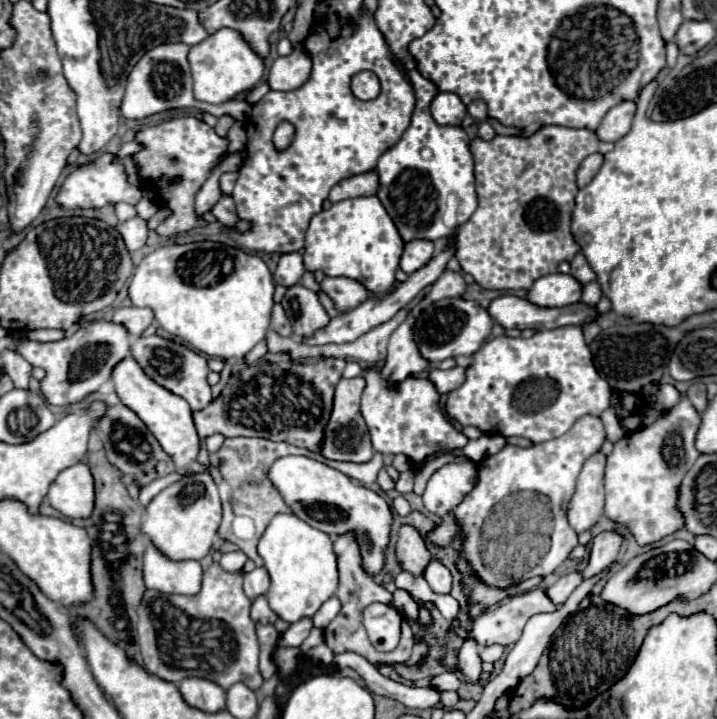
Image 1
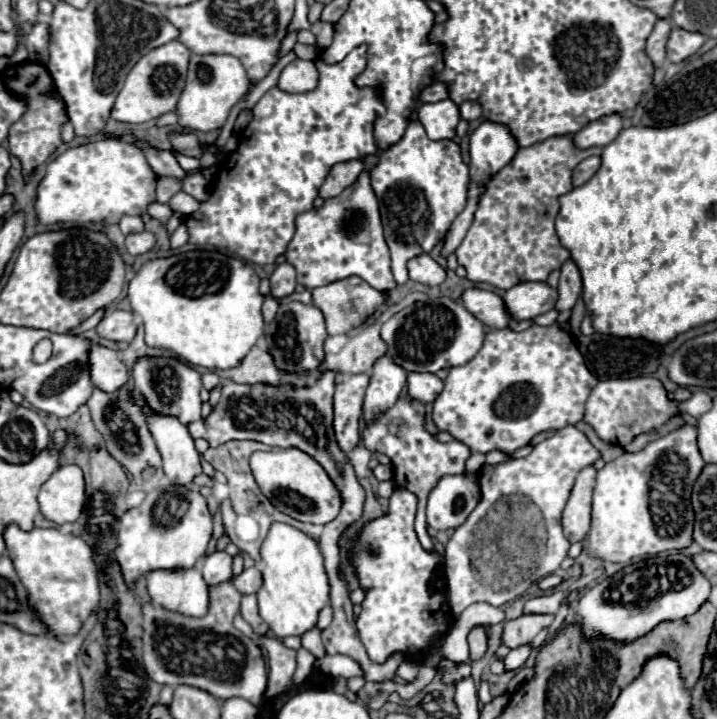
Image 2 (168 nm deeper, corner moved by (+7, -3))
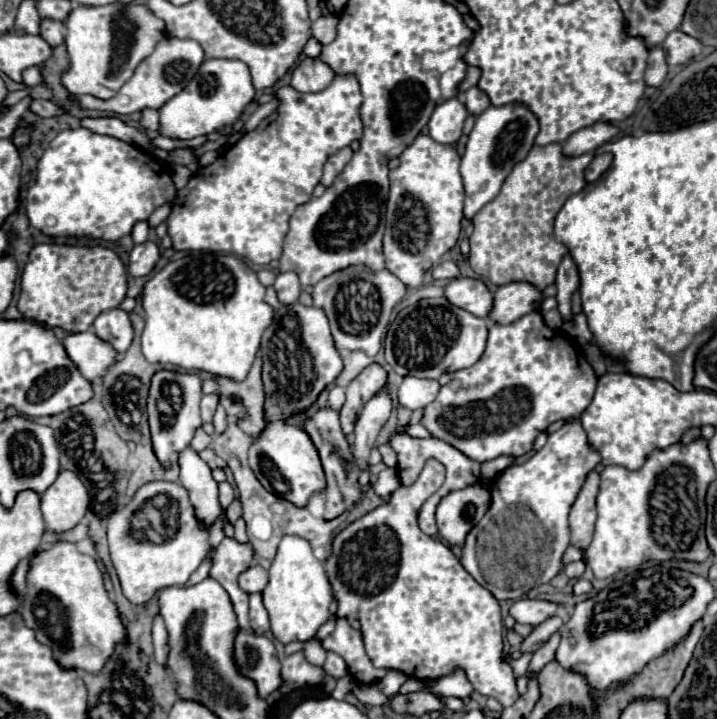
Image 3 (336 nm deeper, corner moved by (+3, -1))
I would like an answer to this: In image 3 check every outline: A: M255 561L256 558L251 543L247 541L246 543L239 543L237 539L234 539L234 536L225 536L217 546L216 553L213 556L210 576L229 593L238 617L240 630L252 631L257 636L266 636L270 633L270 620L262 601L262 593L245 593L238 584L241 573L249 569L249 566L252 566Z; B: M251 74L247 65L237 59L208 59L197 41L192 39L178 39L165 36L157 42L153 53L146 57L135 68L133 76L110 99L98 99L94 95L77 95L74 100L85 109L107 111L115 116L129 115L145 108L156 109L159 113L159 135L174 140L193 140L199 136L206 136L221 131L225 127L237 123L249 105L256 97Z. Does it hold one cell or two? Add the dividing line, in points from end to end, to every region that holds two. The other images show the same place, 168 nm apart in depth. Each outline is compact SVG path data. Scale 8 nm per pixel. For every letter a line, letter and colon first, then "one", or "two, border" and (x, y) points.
A: two, border (248, 594), (247, 616), (249, 630)
B: two, border (205, 57), (190, 81), (157, 109)

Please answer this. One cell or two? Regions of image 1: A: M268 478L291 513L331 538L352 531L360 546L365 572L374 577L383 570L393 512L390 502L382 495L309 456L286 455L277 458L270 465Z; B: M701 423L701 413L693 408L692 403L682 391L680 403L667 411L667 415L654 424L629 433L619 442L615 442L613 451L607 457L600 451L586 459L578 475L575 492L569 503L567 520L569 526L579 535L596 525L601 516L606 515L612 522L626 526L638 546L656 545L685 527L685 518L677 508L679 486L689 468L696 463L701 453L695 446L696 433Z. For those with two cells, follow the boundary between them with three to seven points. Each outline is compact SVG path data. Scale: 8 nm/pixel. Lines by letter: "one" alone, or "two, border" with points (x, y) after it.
A: one
B: two, border (607, 457), (605, 459), (602, 480), (604, 488), (603, 514)

